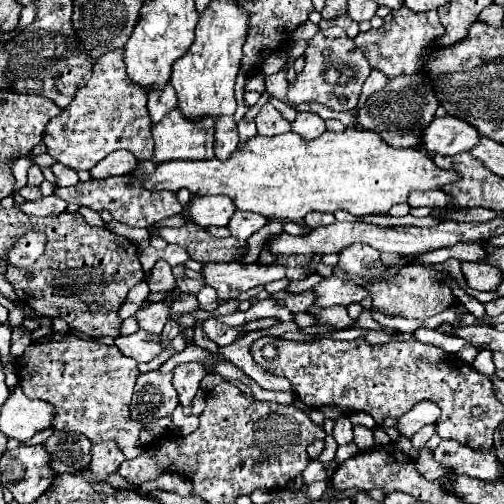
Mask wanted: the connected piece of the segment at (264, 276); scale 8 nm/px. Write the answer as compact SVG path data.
M213 262L201 268L201 276L205 278L207 286L213 286L217 290L217 296L221 300L229 300L237 298L241 292L247 292L255 286L263 286L267 282L285 278L285 266Z

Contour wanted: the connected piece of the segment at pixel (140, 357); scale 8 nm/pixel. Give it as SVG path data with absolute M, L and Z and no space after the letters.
M139 330L131 336L119 336L115 338L115 346L121 350L123 356L129 356L137 362L149 362L153 360L157 354L161 354L161 346L157 342L157 334L153 332L145 332Z

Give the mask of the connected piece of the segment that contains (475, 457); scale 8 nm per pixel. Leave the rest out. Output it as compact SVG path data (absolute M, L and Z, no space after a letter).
M443 440L435 450L435 460L451 466L455 474L467 474L467 476L473 476L479 480L499 480L497 474L503 470L503 466L497 462L497 456L493 450L491 452L473 452L473 448L463 448L455 440Z

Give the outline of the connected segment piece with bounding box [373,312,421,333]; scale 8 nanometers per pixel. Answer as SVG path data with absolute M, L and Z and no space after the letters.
M373 312L373 320L381 322L385 328L396 329L400 332L412 333L421 328L421 321L417 319L407 319L400 316L387 316L383 312Z

